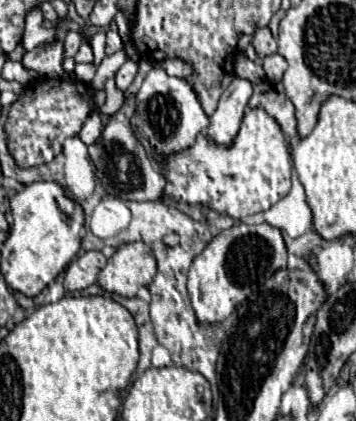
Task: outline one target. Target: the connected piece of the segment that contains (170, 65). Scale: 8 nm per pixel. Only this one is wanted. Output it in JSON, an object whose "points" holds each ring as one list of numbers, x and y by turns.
{"points":[[165,59,161,62,154,62,153,66,161,65,169,75,185,78,192,73,190,65,181,59]]}

